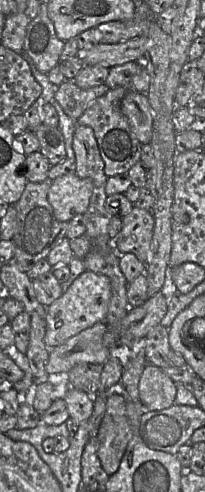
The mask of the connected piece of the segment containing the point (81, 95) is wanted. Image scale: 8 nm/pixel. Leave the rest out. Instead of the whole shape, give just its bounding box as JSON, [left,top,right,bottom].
[54,80,108,120]

